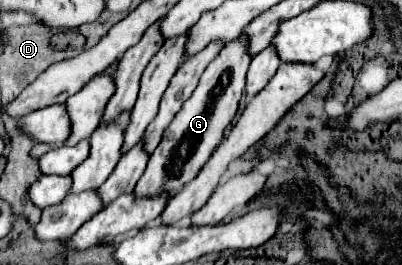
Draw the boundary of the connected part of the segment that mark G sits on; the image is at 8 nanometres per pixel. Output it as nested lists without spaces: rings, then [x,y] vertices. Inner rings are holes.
[[[240,34],[236,40],[226,42],[222,52],[208,64],[206,72],[200,78],[198,88],[184,102],[182,110],[176,114],[176,118],[164,132],[162,142],[150,156],[148,166],[134,188],[136,198],[150,198],[150,194],[152,196],[168,194],[172,198],[186,182],[196,178],[200,168],[212,156],[214,148],[220,144],[224,128],[236,116],[238,102],[244,94],[248,64],[250,64],[248,38]]]

